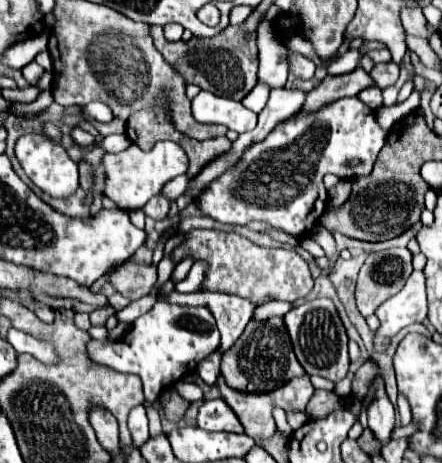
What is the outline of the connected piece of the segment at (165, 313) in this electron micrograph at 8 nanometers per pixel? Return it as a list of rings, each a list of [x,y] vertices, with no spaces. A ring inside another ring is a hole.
[[[156,288],[156,304],[150,312],[136,318],[130,326],[130,332],[116,342],[104,344],[104,342],[90,342],[88,352],[90,358],[98,364],[110,366],[118,372],[132,372],[142,378],[144,384],[144,396],[148,402],[154,402],[160,392],[174,382],[182,380],[190,372],[196,370],[196,366],[208,358],[214,350],[220,346],[220,330],[216,326],[216,320],[206,306],[180,306],[166,302],[166,292],[162,288]]]

